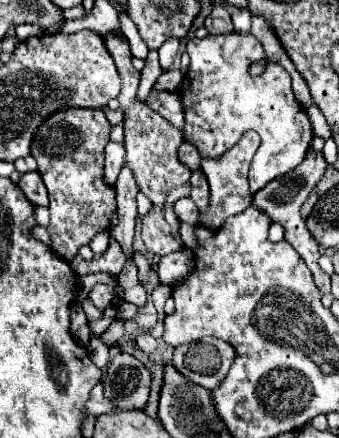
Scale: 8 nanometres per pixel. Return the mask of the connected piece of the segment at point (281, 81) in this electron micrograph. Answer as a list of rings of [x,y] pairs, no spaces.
[[[239,33],[207,35],[203,39],[193,37],[187,43],[187,53],[191,57],[191,65],[189,65],[189,71],[183,79],[183,85],[179,89],[181,101],[187,109],[187,113],[185,113],[187,137],[185,139],[195,143],[203,157],[219,157],[227,149],[231,149],[241,139],[241,135],[245,131],[249,131],[249,129],[257,131],[261,137],[261,145],[253,157],[251,169],[249,169],[251,193],[255,193],[259,187],[263,187],[271,179],[289,173],[305,159],[309,145],[311,145],[311,139],[313,139],[313,131],[311,131],[311,123],[307,119],[305,109],[299,105],[299,101],[293,95],[289,73],[277,63],[267,63],[267,69],[261,77],[253,79],[249,75],[249,65],[253,61],[265,59],[265,51],[263,51],[259,39],[255,39],[253,35],[239,35]]]

